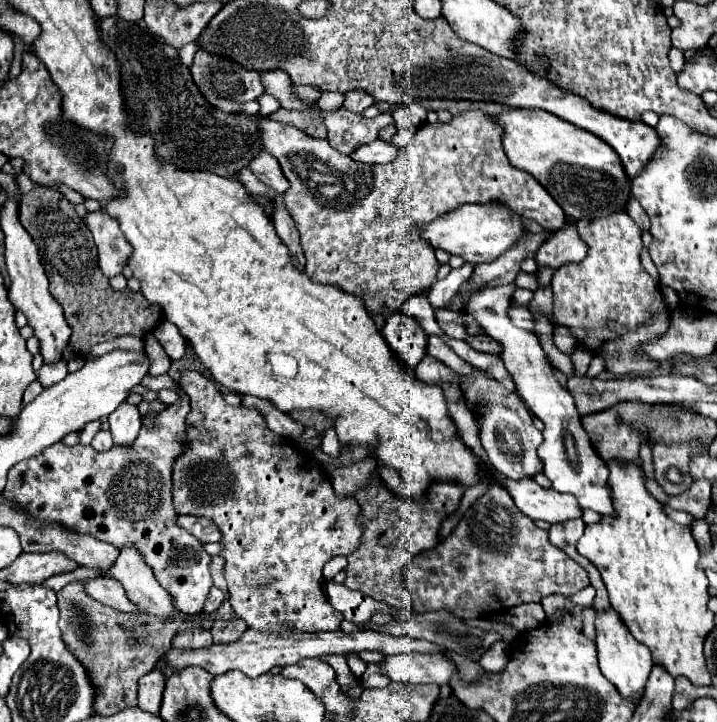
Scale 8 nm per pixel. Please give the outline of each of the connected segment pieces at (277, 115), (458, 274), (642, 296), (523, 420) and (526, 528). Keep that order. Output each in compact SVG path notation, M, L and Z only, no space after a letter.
M278 109L270 115L274 121L278 123L288 123L288 125L294 125L296 129L304 131L306 135L312 135L316 139L326 139L326 129L324 125L320 123L320 119L316 117L308 117L304 113L296 113L296 111L286 111L286 109Z
M465 263L460 269L452 269L450 275L446 279L440 279L434 283L434 287L428 291L428 301L434 309L444 309L446 305L450 305L450 301L454 299L460 283L470 277L472 273L472 264Z
M626 211L608 217L580 219L576 227L588 243L588 255L580 263L568 263L554 273L554 319L568 325L572 335L596 355L604 355L606 369L614 375L646 375L656 361L636 353L636 347L668 329L668 307L658 283L640 263L642 231Z
M472 367L470 375L460 375L462 391L466 397L468 407L480 417L480 441L486 451L488 461L494 465L496 471L512 477L532 477L534 473L542 471L542 461L536 453L538 445L542 443L542 433L534 427L532 413L520 399L516 391L508 391L500 381L490 377L486 371Z
M492 487L484 493L460 519L454 533L442 541L434 551L426 555L418 555L412 563L406 565L404 573L406 589L416 595L412 601L416 613L426 611L448 611L460 619L482 617L490 611L500 611L508 607L516 607L522 603L538 603L544 595L560 593L560 595L574 595L588 587L588 573L570 559L562 549L550 543L548 531L538 529L532 519L522 515L510 495L502 487Z

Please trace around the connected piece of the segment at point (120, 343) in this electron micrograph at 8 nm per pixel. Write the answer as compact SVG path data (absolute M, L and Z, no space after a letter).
M124 335L124 337L118 337L114 341L108 341L104 343L99 343L92 347L92 351L96 347L108 347L110 351L115 349L124 349L124 351L144 351L144 345L146 341L142 337L136 337L136 335Z

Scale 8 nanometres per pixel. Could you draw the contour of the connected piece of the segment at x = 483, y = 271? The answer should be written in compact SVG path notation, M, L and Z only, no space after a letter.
M526 233L524 239L516 247L512 247L510 251L506 251L504 255L500 255L500 259L496 259L492 263L476 265L476 269L474 269L474 285L472 287L512 283L516 279L518 271L520 271L520 261L526 255L536 253L536 249L540 247L540 243L544 239L546 239L544 235Z

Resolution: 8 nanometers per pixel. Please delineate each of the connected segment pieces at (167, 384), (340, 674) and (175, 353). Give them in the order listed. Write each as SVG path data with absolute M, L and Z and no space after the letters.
M146 375L142 381L140 381L140 385L142 387L146 387L146 389L150 389L150 391L160 391L160 389L172 389L172 391L176 391L178 395L182 395L182 391L180 391L180 387L168 377L168 375L158 375L158 377L152 377L152 375Z
M322 655L320 657L322 661L334 665L334 671L336 671L336 679L340 683L340 687L344 689L344 693L352 695L352 697L358 697L362 693L362 687L360 687L360 681L352 675L346 659L342 655Z
M162 321L160 327L156 327L154 331L156 339L160 341L160 345L164 347L166 355L172 359L172 361L180 361L186 353L186 339L180 335L178 327L170 321Z

